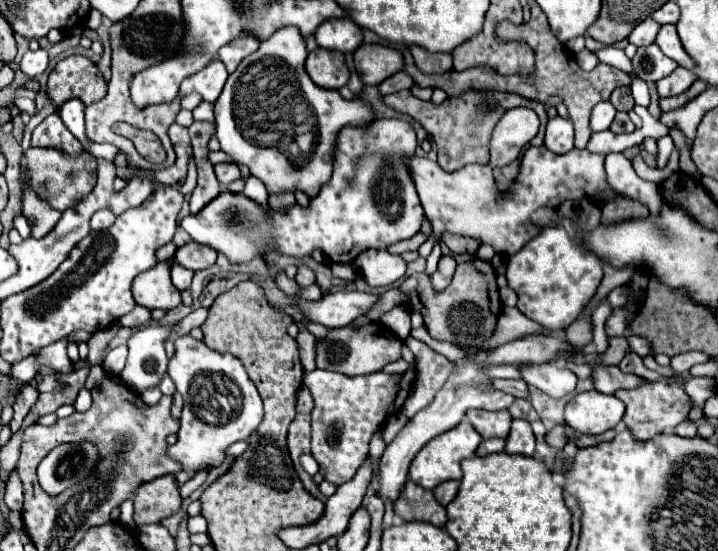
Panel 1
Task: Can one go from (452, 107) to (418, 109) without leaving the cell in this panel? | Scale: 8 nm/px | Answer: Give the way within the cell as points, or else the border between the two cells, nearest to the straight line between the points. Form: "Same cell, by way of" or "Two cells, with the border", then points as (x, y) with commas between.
Same cell, by way of (435, 112)

